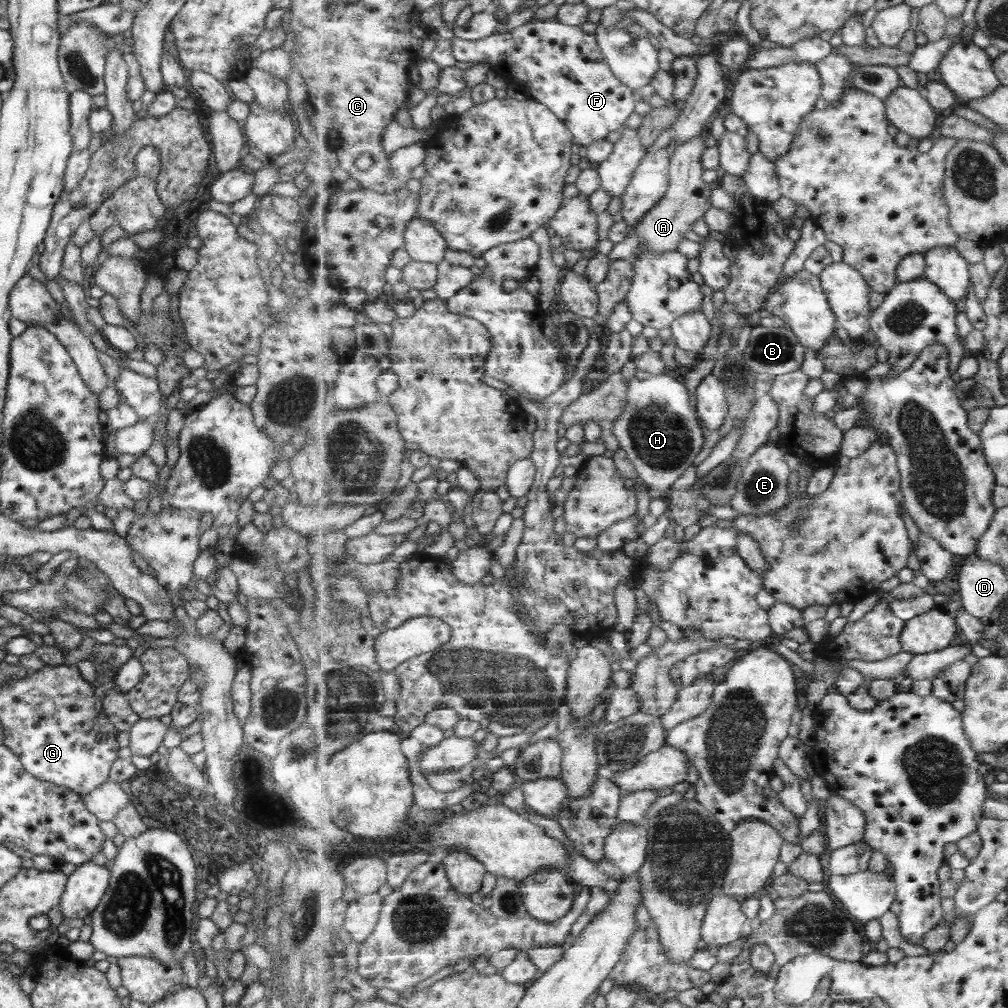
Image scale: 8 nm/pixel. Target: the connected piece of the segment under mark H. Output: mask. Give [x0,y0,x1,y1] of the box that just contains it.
[614,372,706,493]

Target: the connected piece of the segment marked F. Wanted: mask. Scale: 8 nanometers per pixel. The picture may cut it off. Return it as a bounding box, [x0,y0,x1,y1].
[450,18,635,148]

